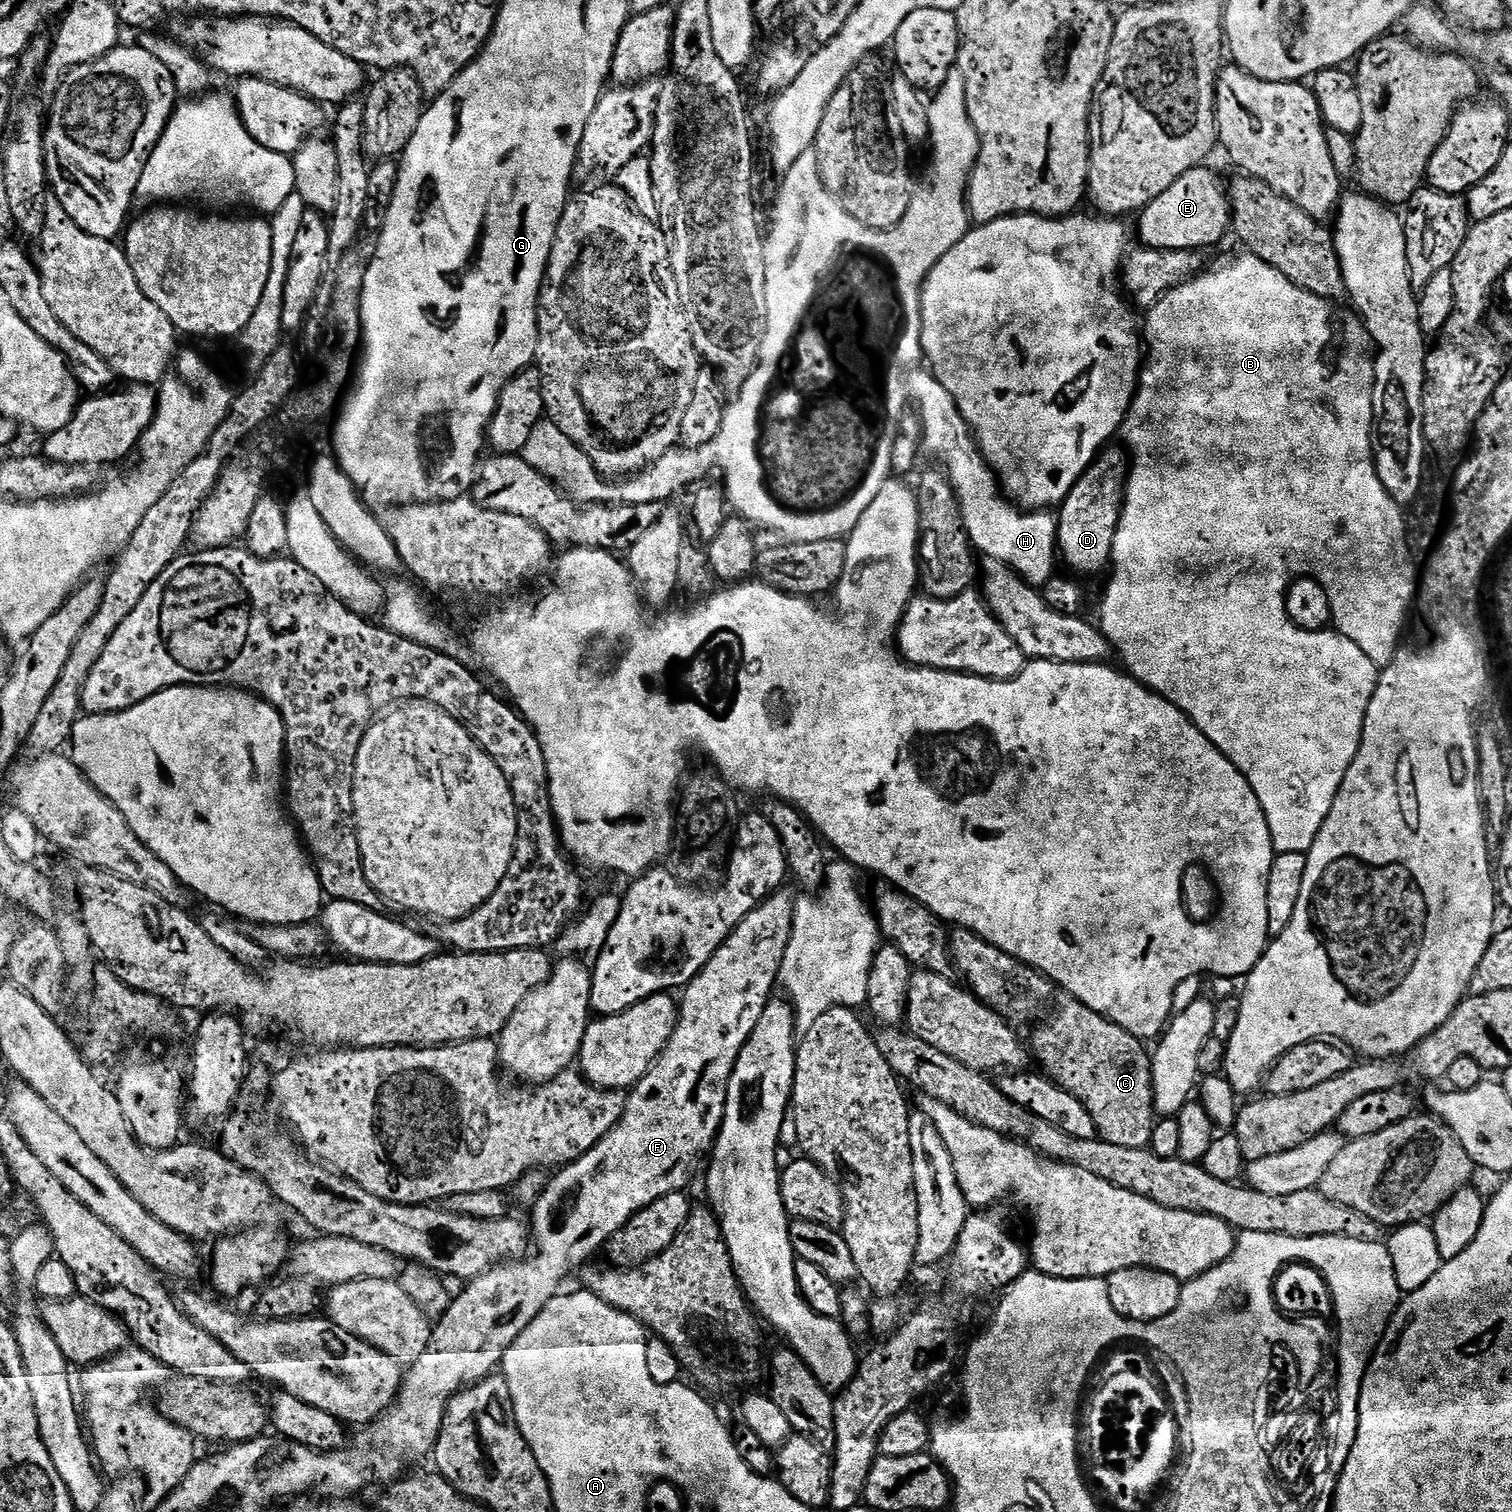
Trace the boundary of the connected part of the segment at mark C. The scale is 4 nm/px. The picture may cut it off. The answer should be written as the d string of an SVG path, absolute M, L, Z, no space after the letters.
M953 927L950 932L950 951L955 971L961 972L968 981L967 987L987 1008L994 1009L1017 1036L1026 1038L1031 1055L1041 1064L1043 1075L1062 1090L1068 1091L1084 1104L1093 1118L1099 1139L1114 1146L1148 1148L1152 1131L1156 1129L1158 1113L1152 1089L1152 1058L1145 1041L1130 1034L1122 1026L1110 1022L1102 1014L1090 1010L1074 994L1059 988L1049 976L1043 976L1037 968L1023 964L1018 958L998 950L978 934L965 928Z

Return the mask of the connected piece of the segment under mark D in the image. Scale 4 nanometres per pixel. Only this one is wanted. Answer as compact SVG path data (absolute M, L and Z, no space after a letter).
M1108 446L1074 482L1070 494L1058 508L1056 542L1059 555L1076 572L1092 576L1109 567L1114 534L1124 509L1124 486L1128 478L1130 456L1123 447Z

